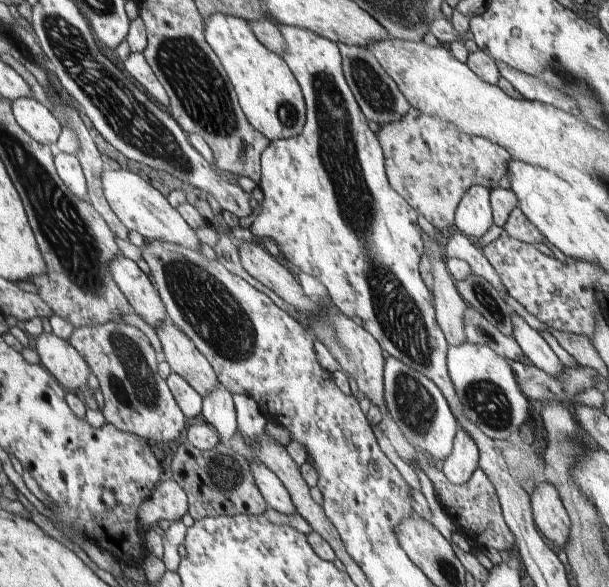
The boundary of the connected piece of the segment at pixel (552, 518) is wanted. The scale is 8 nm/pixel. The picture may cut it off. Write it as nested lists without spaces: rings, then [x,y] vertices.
[[[547,482],[535,486],[530,503],[535,526],[547,540],[564,549],[570,539],[572,522],[557,489]]]

